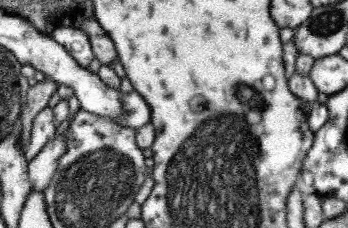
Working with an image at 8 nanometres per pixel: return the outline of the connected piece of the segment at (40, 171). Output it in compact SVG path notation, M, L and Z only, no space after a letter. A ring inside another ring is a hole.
M68 129L62 136L51 139L28 164L29 176L37 192L45 192L57 175L61 157L68 150Z

